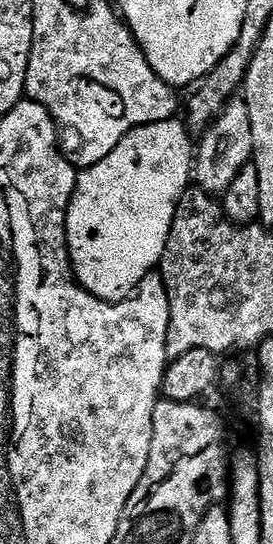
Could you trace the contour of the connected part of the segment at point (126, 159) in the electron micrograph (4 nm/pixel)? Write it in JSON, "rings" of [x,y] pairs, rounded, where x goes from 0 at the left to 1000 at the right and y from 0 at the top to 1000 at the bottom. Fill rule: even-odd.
{"rings":[[[663,219],[513,230],[447,256],[392,292],[286,316],[238,430],[267,506],[282,522],[333,542],[381,553],[469,553],[516,526],[516,515],[586,489],[648,375],[696,346],[714,318],[714,267],[692,261],[692,252],[696,239]]]}

